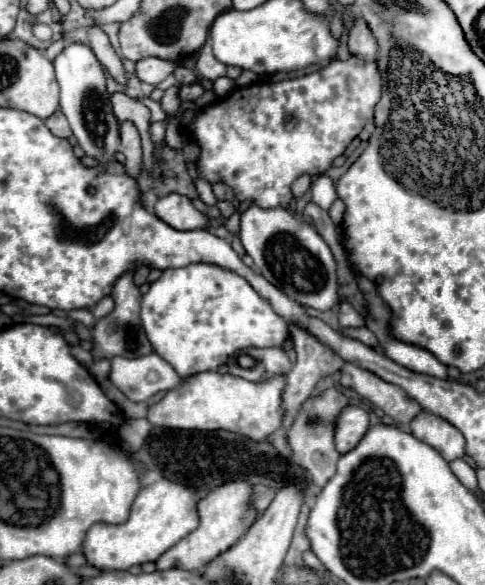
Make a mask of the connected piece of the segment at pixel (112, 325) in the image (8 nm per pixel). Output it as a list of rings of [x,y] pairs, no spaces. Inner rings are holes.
[[[132,271],[124,273],[114,289],[112,289],[112,299],[116,301],[116,307],[110,315],[106,315],[104,319],[96,321],[94,329],[92,329],[92,335],[94,335],[94,357],[102,359],[102,357],[114,357],[114,355],[120,355],[120,357],[126,357],[126,359],[134,359],[134,357],[142,357],[142,355],[150,355],[154,349],[144,333],[144,327],[140,323],[140,291],[138,287],[134,285],[132,281]]]

